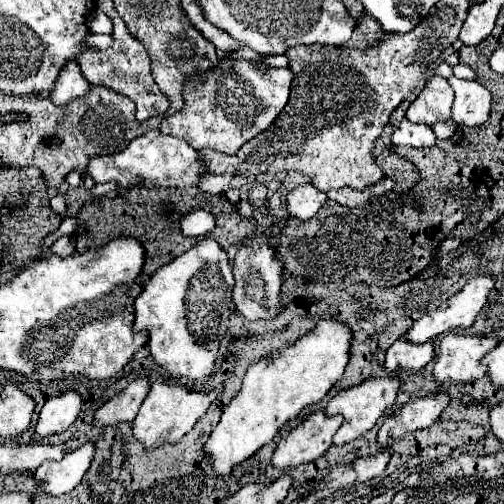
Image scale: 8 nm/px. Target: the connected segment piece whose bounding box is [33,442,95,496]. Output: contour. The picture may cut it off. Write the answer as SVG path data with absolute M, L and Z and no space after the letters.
M87 442L75 452L65 454L65 458L59 462L45 462L41 468L37 468L33 478L41 484L47 496L63 496L81 482L93 460L93 454L95 448L91 442Z

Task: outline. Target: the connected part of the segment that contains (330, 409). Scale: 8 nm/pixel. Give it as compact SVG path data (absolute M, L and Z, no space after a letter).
M371 378L371 380L361 382L361 384L355 386L355 388L347 388L347 390L337 392L337 394L329 400L329 404L327 404L327 408L325 408L325 414L327 414L327 416L341 414L341 416L345 418L343 424L341 424L341 428L337 430L335 438L333 438L333 444L335 444L335 446L343 446L343 444L347 444L347 442L359 438L361 434L369 432L369 430L377 424L377 420L383 416L383 412L385 412L389 406L393 406L393 402L395 402L395 398L397 398L397 390L399 390L399 380L397 380L397 378Z

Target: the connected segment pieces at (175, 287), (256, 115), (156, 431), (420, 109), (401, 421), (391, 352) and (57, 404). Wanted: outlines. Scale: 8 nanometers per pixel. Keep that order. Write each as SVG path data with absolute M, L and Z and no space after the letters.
M211 238L201 240L143 282L141 294L135 298L135 332L147 330L147 348L155 364L171 376L205 382L215 368L219 344L227 336L229 316L235 310L231 292L233 274L227 254Z
M219 52L219 58L221 58L221 62L215 70L209 70L203 76L189 80L189 84L185 86L185 108L181 112L165 118L159 126L159 130L163 134L185 140L195 150L213 148L223 154L235 154L245 142L249 142L251 138L255 138L257 134L267 130L277 120L277 116L281 114L281 110L285 108L285 104L289 100L293 72L289 68L265 68L265 66L255 64L253 60L229 62L225 52Z
M151 384L151 390L147 398L143 400L135 420L133 420L133 436L139 440L143 448L159 448L163 444L175 444L179 442L193 424L207 412L209 404L221 394L221 390L215 392L189 392L181 386L169 386L169 384Z
M433 76L423 92L415 98L415 102L407 110L407 120L417 124L433 126L437 122L445 122L451 118L453 106L453 88L441 76Z
M439 392L439 394L429 394L425 398L417 398L405 406L401 406L391 418L383 422L383 426L377 432L377 444L379 448L387 448L393 444L393 440L403 438L409 432L429 428L443 408L449 404L449 396Z
M401 338L387 348L383 368L387 372L401 372L401 370L419 372L427 362L431 362L431 358L433 358L433 342L411 344Z
M65 392L61 396L49 398L39 412L39 420L33 430L33 440L39 442L47 436L65 432L79 416L81 396L77 392Z

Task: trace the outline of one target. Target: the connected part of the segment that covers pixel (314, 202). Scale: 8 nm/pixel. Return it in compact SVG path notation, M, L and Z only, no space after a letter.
M299 184L295 190L287 194L287 210L297 220L309 220L313 218L319 208L327 202L327 194L317 190L311 184Z

